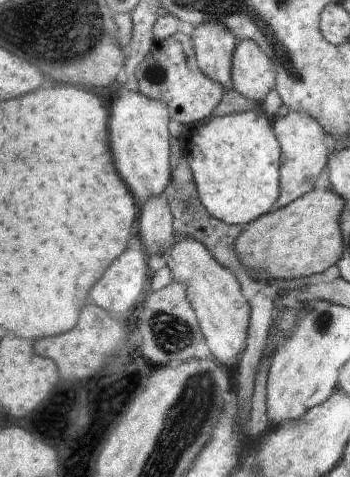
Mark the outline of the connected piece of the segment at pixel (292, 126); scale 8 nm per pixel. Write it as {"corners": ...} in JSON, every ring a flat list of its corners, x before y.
{"corners":[[288,111,283,117,275,118,276,137,280,141,283,153,280,166,281,197,277,199,277,208,291,205,296,199,303,198,313,190,319,173,327,165,327,147,323,141,323,126,309,115,309,111]]}

